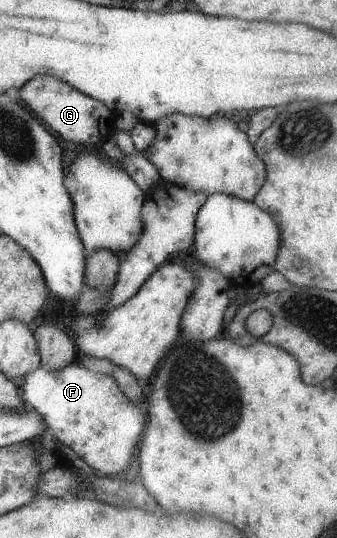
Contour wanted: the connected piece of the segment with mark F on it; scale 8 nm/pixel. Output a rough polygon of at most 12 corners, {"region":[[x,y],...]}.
{"region":[[76,363],[18,385],[95,473],[127,469],[144,403]]}

